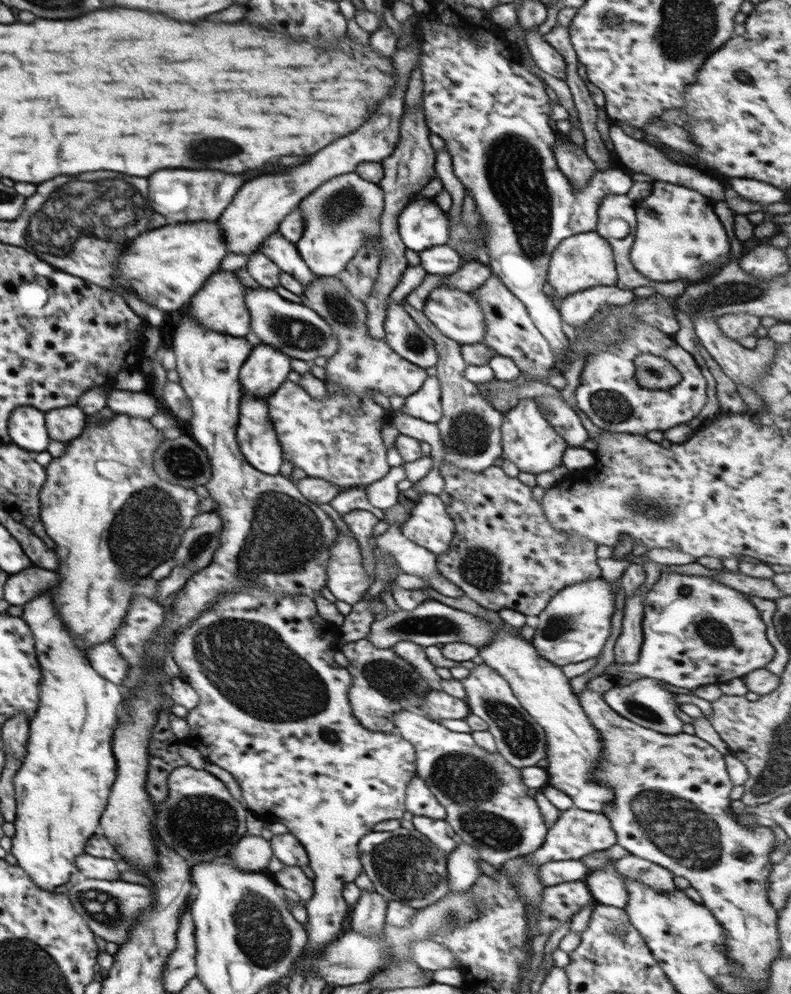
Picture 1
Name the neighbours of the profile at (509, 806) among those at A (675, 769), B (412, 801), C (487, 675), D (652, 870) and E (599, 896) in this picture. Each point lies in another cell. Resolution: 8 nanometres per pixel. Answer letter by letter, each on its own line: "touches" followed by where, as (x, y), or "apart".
A: apart
B: touches (433, 795)
C: touches (506, 760)
D: apart
E: apart

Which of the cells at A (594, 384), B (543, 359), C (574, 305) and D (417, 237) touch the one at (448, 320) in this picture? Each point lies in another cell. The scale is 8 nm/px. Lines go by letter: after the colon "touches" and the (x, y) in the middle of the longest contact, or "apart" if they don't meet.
A: apart
B: touches (481, 311)
C: apart
D: apart

